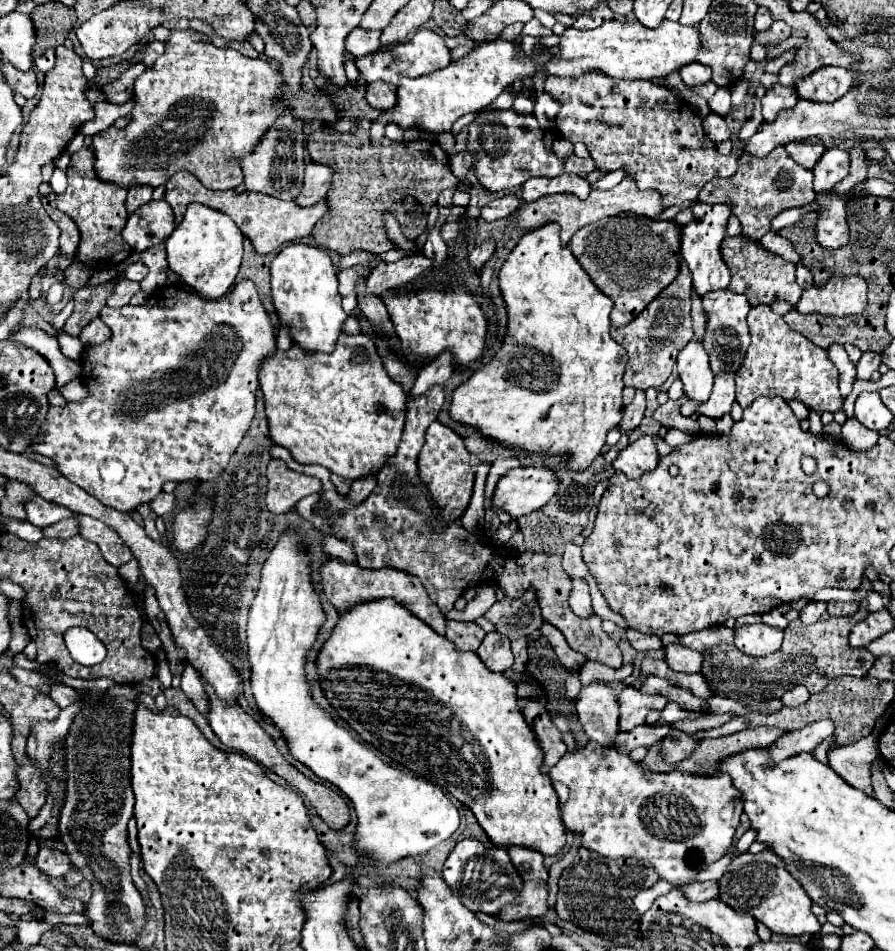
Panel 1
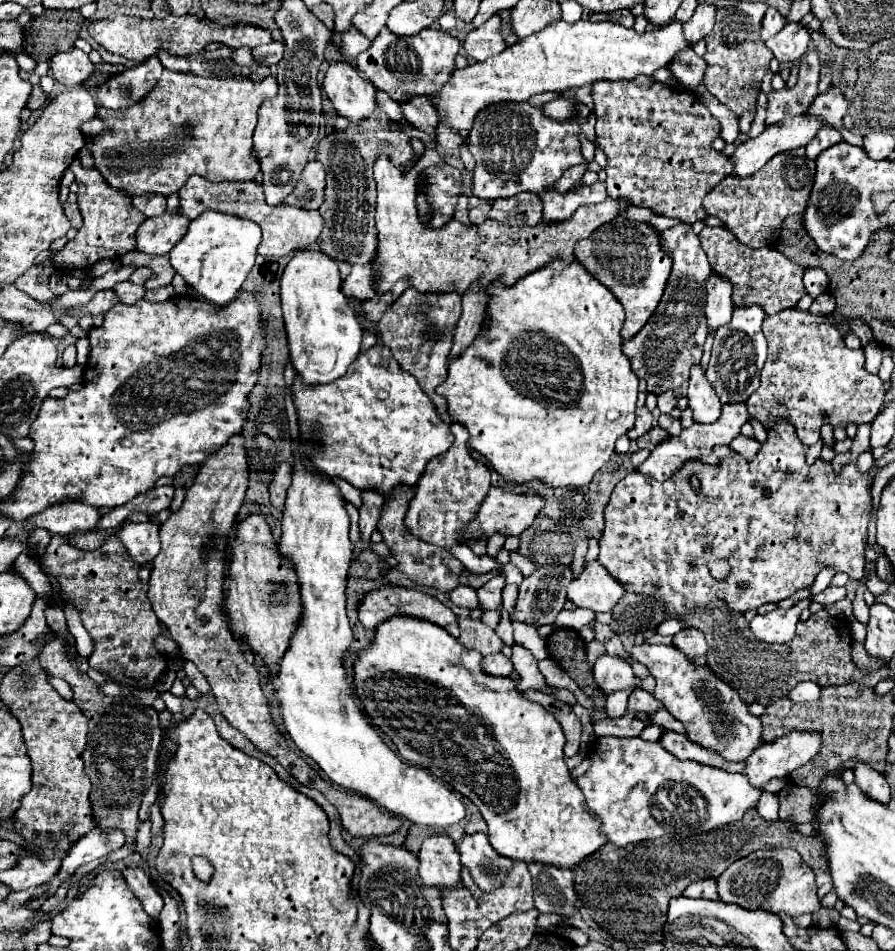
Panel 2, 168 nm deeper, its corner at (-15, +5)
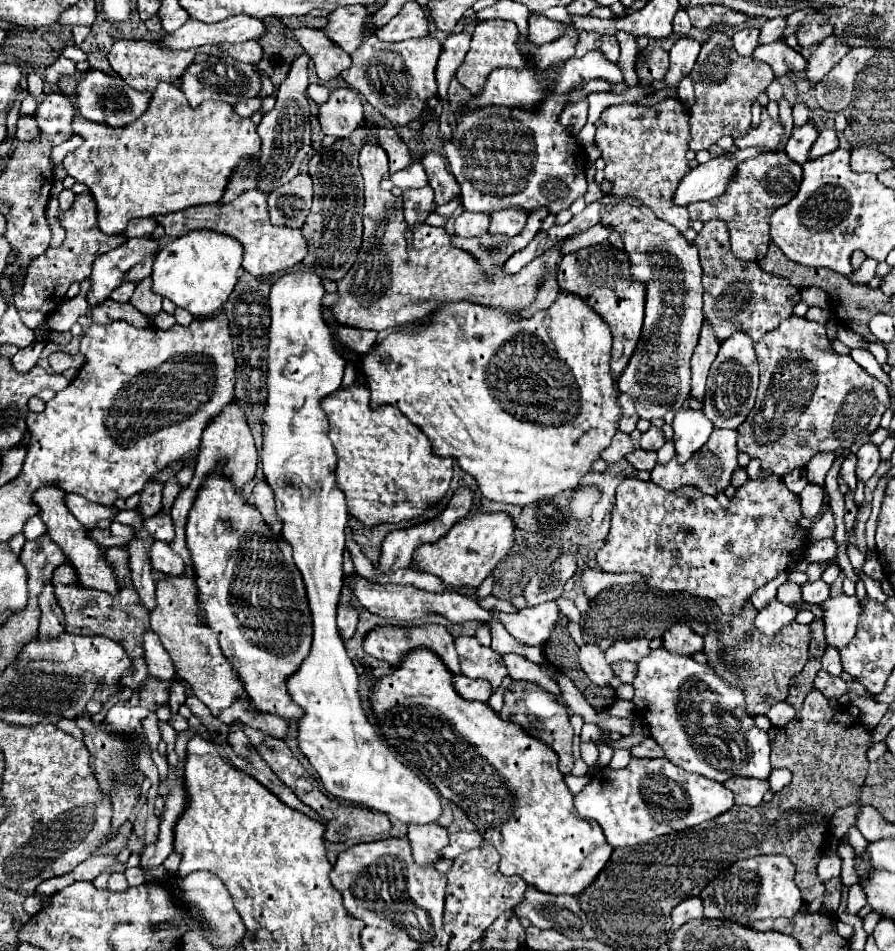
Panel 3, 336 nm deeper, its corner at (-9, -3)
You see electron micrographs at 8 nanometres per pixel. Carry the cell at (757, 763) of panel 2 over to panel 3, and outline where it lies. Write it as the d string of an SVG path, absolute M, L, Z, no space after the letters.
M731 777L725 781L725 787L735 793L737 805L749 805L755 807L763 801L763 795L767 793L767 781L757 781L755 777Z

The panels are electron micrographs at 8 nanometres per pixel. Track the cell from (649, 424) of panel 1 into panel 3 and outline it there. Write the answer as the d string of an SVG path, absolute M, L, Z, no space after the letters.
M635 449L635 451L629 453L625 459L627 459L637 471L641 471L641 469L651 471L651 469L655 467L655 463L657 463L657 453L649 453L649 451L645 451L645 449Z

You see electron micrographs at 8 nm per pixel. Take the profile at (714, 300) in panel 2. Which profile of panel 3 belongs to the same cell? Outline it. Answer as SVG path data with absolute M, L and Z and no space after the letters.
M703 321L701 337L699 337L699 343L697 343L693 359L691 359L691 375L693 375L691 377L691 395L697 397L699 401L703 401L707 371L709 371L717 351L719 351L719 341L713 333L713 325L709 325L709 321Z

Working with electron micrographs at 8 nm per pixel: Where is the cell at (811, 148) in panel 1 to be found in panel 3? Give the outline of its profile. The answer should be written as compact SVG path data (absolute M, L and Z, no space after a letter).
M825 129L819 133L819 137L815 139L811 151L809 151L809 159L817 159L821 155L827 155L831 151L835 151L839 147L839 137L837 137L837 131L833 129Z

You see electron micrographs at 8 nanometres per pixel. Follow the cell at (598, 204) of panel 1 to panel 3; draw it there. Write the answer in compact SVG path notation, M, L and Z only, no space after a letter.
M367 143L359 155L359 167L365 181L363 245L355 265L339 281L341 299L331 307L339 323L357 329L383 331L393 325L421 321L445 303L463 299L485 307L523 309L533 303L545 277L557 273L555 269L561 263L561 247L565 245L565 241L553 245L549 253L543 253L515 275L505 275L503 265L497 265L491 275L493 279L481 273L481 265L473 261L473 255L469 251L453 245L453 235L447 233L445 227L431 227L427 223L417 225L413 249L409 251L405 239L407 223L403 219L403 201L391 191L381 191L381 181L389 171L385 149Z

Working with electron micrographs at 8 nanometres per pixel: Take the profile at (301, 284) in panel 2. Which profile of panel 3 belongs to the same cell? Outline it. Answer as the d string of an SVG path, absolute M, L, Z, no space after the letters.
M297 269L281 275L269 293L271 309L271 327L269 327L269 379L267 379L267 407L261 417L263 421L263 451L261 463L265 481L275 491L277 517L283 521L281 535L293 547L293 561L301 571L307 601L313 617L313 647L309 657L301 667L287 679L287 691L303 709L303 717L297 723L297 743L301 753L309 759L311 767L321 777L327 793L349 803L387 813L403 823L435 823L441 817L441 799L439 793L419 779L409 767L405 767L385 745L375 725L367 719L361 699L357 693L357 669L347 655L341 629L337 629L337 605L343 587L343 549L345 549L345 523L347 523L347 505L343 491L335 483L335 465L337 457L333 445L327 437L327 415L323 413L319 401L341 387L345 357L339 353L339 343L323 319L323 281L315 273Z

